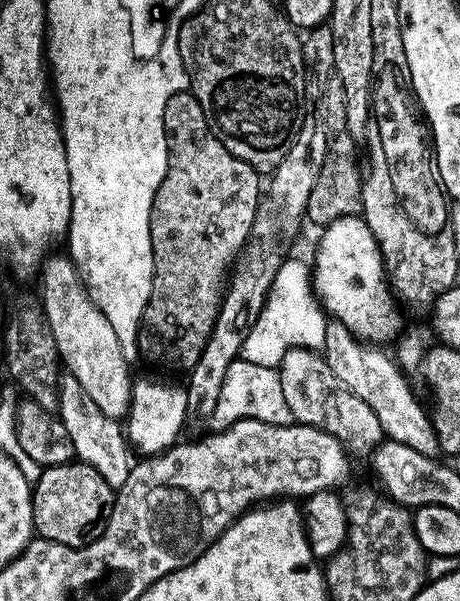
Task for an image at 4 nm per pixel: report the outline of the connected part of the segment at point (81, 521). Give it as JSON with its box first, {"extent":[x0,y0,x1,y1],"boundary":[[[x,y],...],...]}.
{"extent":[31,460,115,546],"boundary":[[[72,460],[44,466],[31,492],[35,534],[57,544],[85,546],[96,542],[113,512],[115,491],[89,464]]]}

